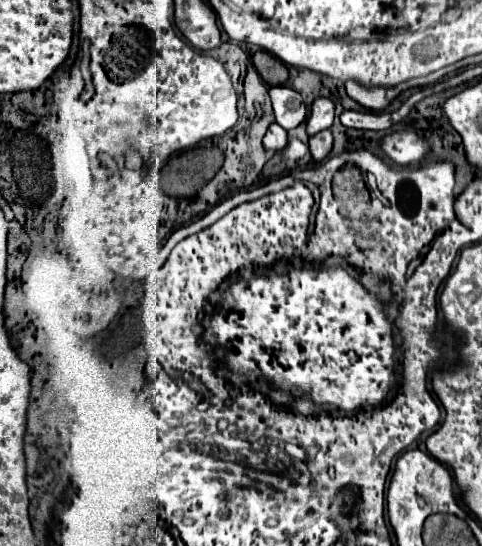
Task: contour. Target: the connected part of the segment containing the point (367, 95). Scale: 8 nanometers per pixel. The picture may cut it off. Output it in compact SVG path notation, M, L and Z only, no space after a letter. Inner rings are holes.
M346 81L346 93L366 109L382 111L388 107L386 89L360 89L360 85L356 85L356 81Z

